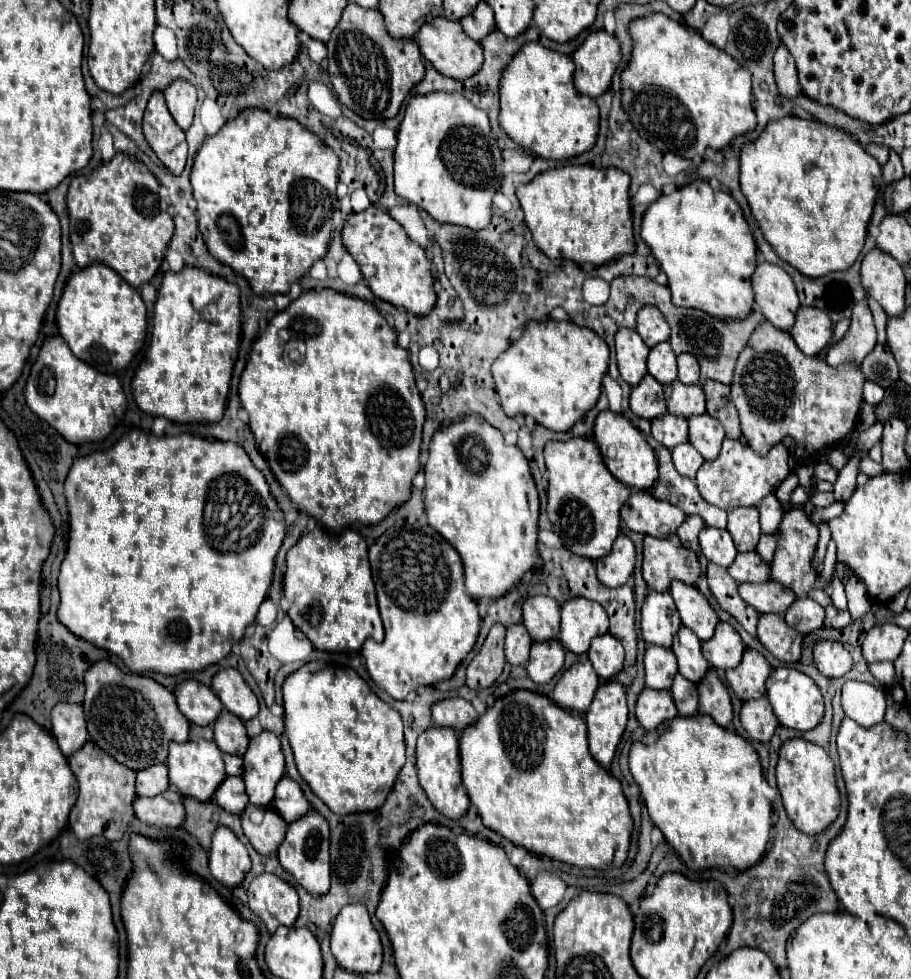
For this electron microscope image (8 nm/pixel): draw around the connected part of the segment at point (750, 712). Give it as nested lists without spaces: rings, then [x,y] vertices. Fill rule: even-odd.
[[[766,697],[746,701],[740,711],[740,721],[746,733],[762,743],[768,743],[774,735],[774,729],[778,727],[778,719],[770,707],[770,701]]]

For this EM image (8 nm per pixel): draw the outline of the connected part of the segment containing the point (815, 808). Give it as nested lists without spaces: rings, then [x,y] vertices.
[[[790,739],[780,749],[776,767],[778,791],[792,823],[806,835],[818,835],[826,831],[840,813],[840,791],[836,785],[836,771],[830,755],[820,745],[806,739]]]

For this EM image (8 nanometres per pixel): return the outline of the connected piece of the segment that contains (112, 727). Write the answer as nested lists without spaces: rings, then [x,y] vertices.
[[[96,661],[84,673],[84,685],[86,699],[82,707],[90,739],[128,769],[142,771],[154,763],[164,763],[170,741],[186,743],[190,739],[190,721],[180,713],[174,693],[154,679],[124,673],[110,661]]]

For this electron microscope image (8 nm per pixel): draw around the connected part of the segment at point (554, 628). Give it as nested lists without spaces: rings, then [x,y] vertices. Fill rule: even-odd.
[[[530,597],[524,607],[524,627],[538,643],[558,639],[560,633],[560,605],[550,597]]]

